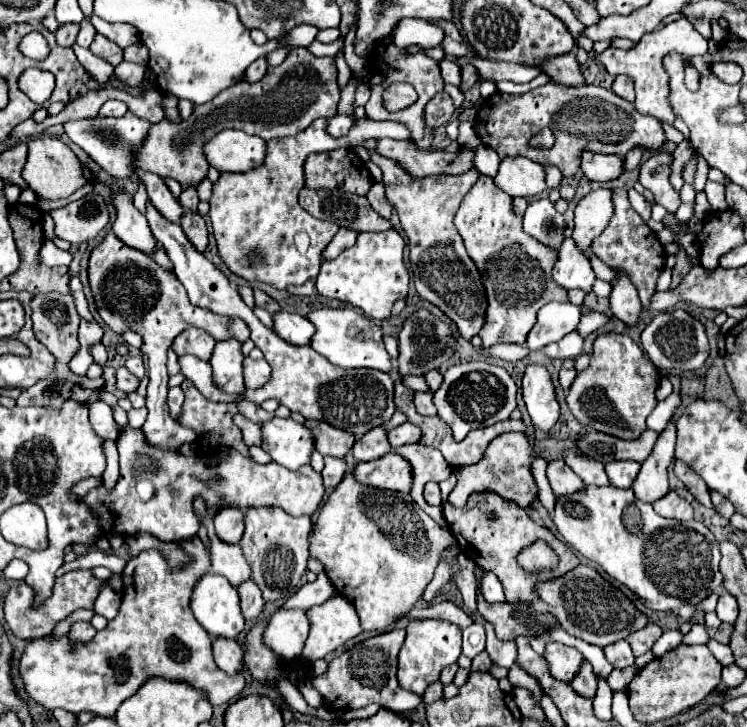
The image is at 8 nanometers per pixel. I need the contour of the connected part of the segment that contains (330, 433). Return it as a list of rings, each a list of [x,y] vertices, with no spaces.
[[[306,420],[304,422],[316,438],[316,450],[322,456],[334,456],[334,458],[344,458],[354,444],[354,436],[350,432],[332,428],[330,424],[318,422],[318,420]]]

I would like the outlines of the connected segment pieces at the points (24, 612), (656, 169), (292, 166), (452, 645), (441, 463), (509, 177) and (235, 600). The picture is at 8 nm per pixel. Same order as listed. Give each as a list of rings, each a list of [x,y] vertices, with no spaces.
[[[74,570],[74,572],[68,572],[60,578],[56,578],[54,582],[54,588],[52,588],[52,596],[48,600],[44,600],[42,606],[34,608],[34,592],[32,588],[28,588],[26,584],[18,584],[18,586],[12,586],[8,590],[8,596],[6,596],[6,602],[4,602],[4,616],[6,616],[6,622],[10,624],[14,636],[30,636],[32,638],[42,638],[46,634],[50,634],[56,624],[60,620],[64,620],[66,616],[70,616],[74,610],[78,608],[92,608],[94,606],[94,600],[96,596],[100,594],[100,588],[104,586],[106,582],[104,580],[98,580],[92,570]]]
[[[656,152],[640,166],[640,184],[654,194],[656,204],[662,204],[668,212],[676,212],[680,206],[680,196],[670,184],[674,156],[670,152]]]
[[[320,118],[298,136],[272,140],[266,162],[250,172],[222,172],[212,186],[210,222],[218,244],[218,254],[232,274],[246,282],[264,282],[274,288],[300,286],[318,276],[322,252],[330,244],[336,224],[310,216],[298,204],[298,190],[304,186],[304,162],[312,152],[336,150],[342,146],[356,148],[368,138],[412,140],[406,124],[374,122],[370,118],[354,120],[348,136],[334,138],[326,132],[328,120]]]
[[[410,620],[406,626],[406,640],[398,654],[398,682],[410,692],[424,692],[428,684],[440,678],[442,668],[454,664],[462,652],[462,630],[446,620]]]
[[[406,444],[406,446],[396,448],[396,452],[412,464],[414,484],[412,484],[410,496],[424,512],[428,512],[432,516],[432,520],[436,520],[440,526],[444,526],[446,522],[444,522],[444,516],[440,516],[440,508],[428,506],[422,496],[422,490],[428,480],[434,480],[434,482],[446,480],[452,474],[452,468],[448,466],[444,456],[436,448],[430,448],[424,444]]]
[[[520,156],[504,158],[494,182],[512,198],[532,198],[548,188],[544,166]]]
[[[208,572],[196,584],[192,594],[192,612],[202,628],[214,638],[234,640],[244,630],[238,592],[224,576]]]

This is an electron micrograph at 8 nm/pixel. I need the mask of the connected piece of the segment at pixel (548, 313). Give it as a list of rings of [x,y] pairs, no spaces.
[[[550,302],[538,312],[538,322],[528,334],[526,346],[530,350],[540,350],[550,342],[558,342],[568,332],[576,330],[580,322],[580,306]]]

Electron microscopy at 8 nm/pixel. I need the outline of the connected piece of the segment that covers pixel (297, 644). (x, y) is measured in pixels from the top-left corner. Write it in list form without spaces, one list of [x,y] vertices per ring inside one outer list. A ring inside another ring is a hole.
[[[280,608],[270,618],[270,624],[264,632],[264,642],[276,654],[284,656],[286,660],[292,660],[300,656],[308,630],[310,630],[310,624],[308,624],[306,610]]]

